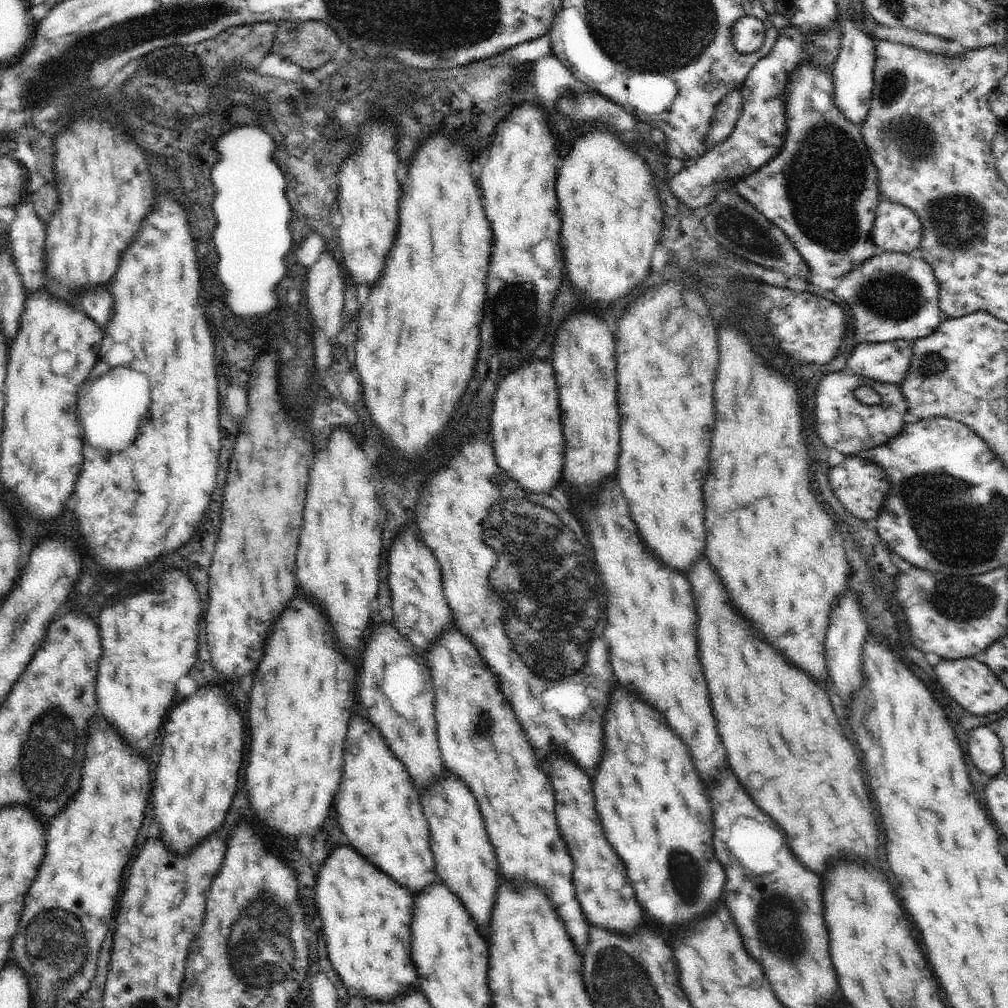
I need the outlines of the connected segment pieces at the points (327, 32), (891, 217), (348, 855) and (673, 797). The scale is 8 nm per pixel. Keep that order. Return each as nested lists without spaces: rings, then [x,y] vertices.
[[[309,20],[302,24],[292,21],[282,21],[278,24],[278,36],[274,40],[274,52],[280,52],[284,58],[289,58],[304,71],[309,72],[320,69],[327,64],[339,49],[340,40],[337,35],[326,25],[319,21]]]
[[[888,199],[879,202],[872,240],[878,251],[917,254],[921,245],[921,222],[913,210]]]
[[[336,846],[316,878],[318,914],[328,934],[328,958],[344,980],[350,996],[388,1002],[414,986],[416,970],[410,960],[410,906],[412,894],[366,862],[352,846]]]
[[[614,686],[610,698],[610,706],[604,714],[604,756],[592,778],[596,808],[606,838],[624,860],[628,878],[652,922],[672,928],[680,922],[702,918],[702,914],[692,912],[706,912],[714,908],[726,884],[724,868],[714,856],[714,824],[706,786],[700,780],[684,742],[674,730],[670,730],[670,726],[666,726],[666,718],[662,718],[662,714],[642,702],[638,694],[630,694],[624,686]]]

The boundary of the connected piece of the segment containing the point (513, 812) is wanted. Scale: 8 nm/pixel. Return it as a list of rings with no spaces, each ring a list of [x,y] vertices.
[[[455,622],[449,624],[449,629],[441,634],[438,642],[430,650],[426,650],[426,658],[432,670],[432,682],[436,690],[434,716],[438,722],[438,746],[442,752],[442,760],[446,768],[456,772],[466,782],[466,786],[474,792],[482,810],[488,836],[494,844],[494,850],[496,854],[502,852],[500,872],[508,880],[514,880],[516,884],[538,882],[538,886],[546,892],[550,902],[556,906],[558,916],[566,922],[566,930],[574,940],[574,944],[578,948],[586,946],[588,922],[580,912],[580,904],[576,900],[576,892],[572,886],[574,864],[556,824],[554,788],[550,786],[548,776],[544,774],[540,762],[536,760],[534,748],[530,746],[530,740],[522,732],[522,724],[518,722],[514,710],[510,708],[510,702],[506,702],[506,698],[502,696],[498,678],[486,670],[486,662],[482,662],[482,656],[476,652],[476,646],[470,644],[468,638],[464,638],[464,634],[456,628]]]

